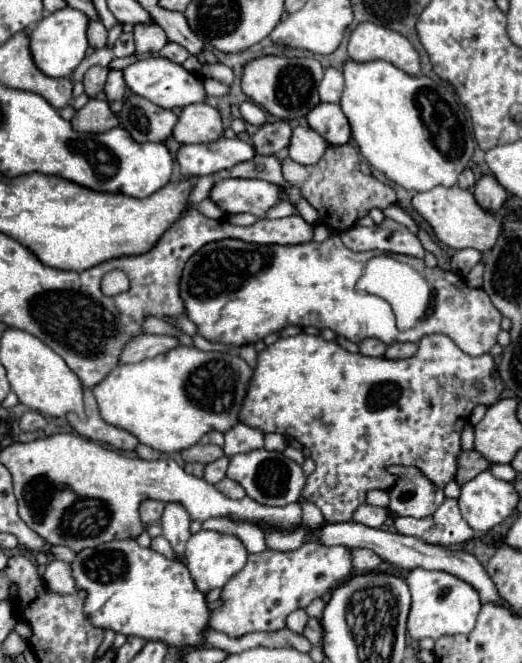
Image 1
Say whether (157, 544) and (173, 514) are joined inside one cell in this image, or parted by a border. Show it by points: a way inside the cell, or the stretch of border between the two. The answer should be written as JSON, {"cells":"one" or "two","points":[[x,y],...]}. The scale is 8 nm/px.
{"cells":"two","points":[[163,535],[164,538],[166,538],[166,540],[168,540],[168,542],[171,544],[174,554],[176,555],[176,559]]}

